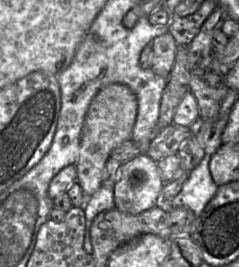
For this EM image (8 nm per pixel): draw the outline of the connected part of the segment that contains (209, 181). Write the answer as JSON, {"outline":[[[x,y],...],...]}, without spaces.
{"outline":[[[205,154],[202,161],[190,173],[179,194],[170,202],[159,202],[157,205],[170,213],[175,208],[188,208],[198,217],[206,205],[215,196],[218,186],[210,172],[211,154]]]}

